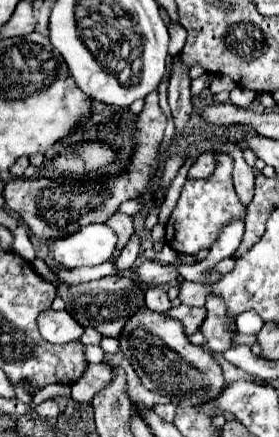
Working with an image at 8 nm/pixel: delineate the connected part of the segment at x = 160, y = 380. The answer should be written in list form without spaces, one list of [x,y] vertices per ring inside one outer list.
[[[150,309],[136,311],[126,321],[118,341],[120,351],[138,373],[142,385],[158,395],[170,395],[170,399],[180,405],[200,407],[202,403],[216,399],[226,387],[222,367],[212,357],[212,353],[204,347],[192,345],[184,335],[182,323],[178,323],[178,319],[170,319],[164,313]]]

